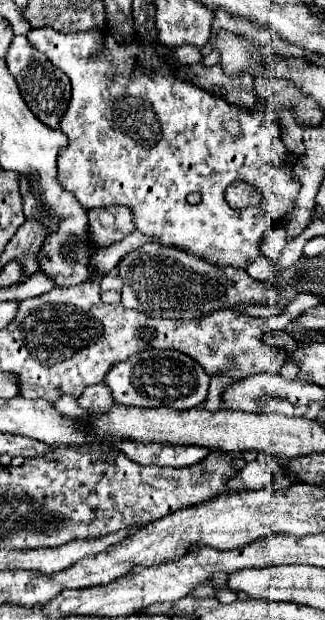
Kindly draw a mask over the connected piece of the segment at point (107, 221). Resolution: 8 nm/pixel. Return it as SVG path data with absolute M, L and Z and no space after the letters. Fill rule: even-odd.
M125 206L89 210L89 236L99 248L119 242L133 230L133 214Z

